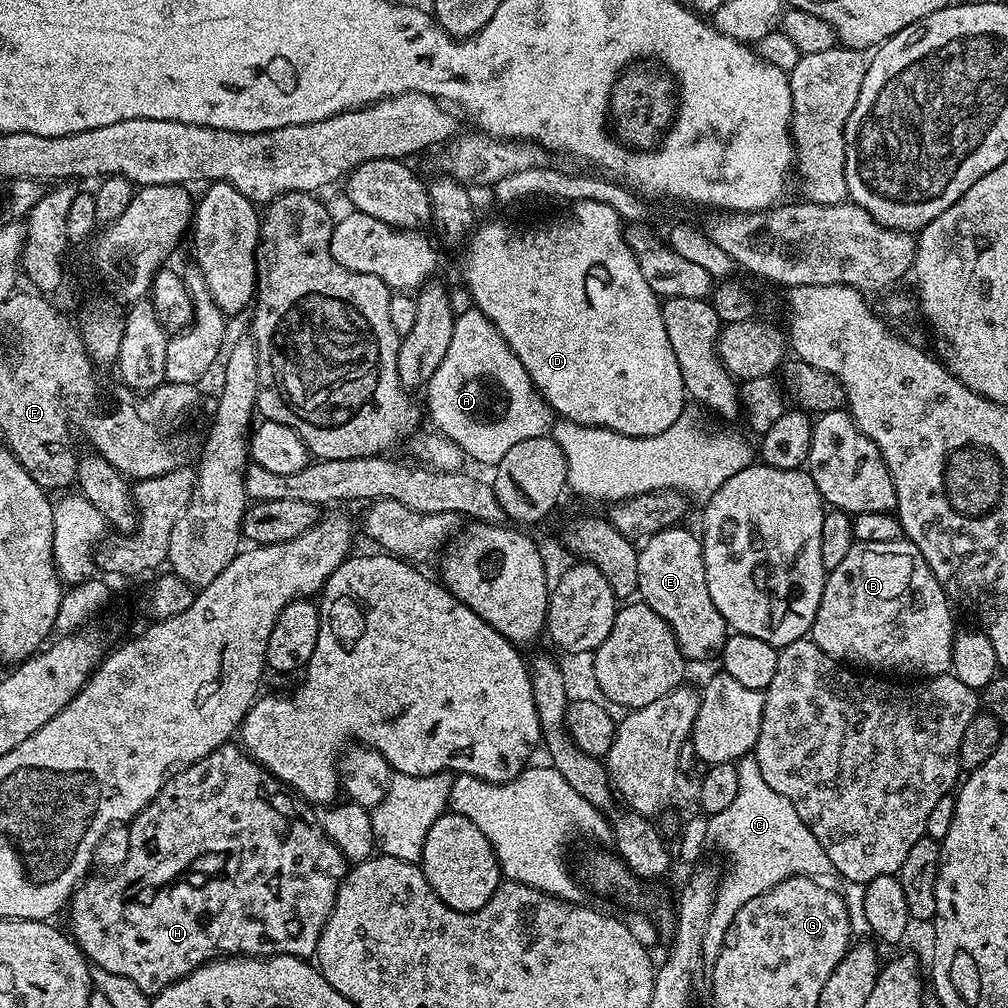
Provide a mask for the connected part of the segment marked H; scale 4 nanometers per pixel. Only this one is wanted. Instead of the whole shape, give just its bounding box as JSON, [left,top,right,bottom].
[66,742,346,994]

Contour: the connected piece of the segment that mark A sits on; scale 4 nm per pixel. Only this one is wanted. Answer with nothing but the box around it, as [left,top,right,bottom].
[426,310,554,466]

